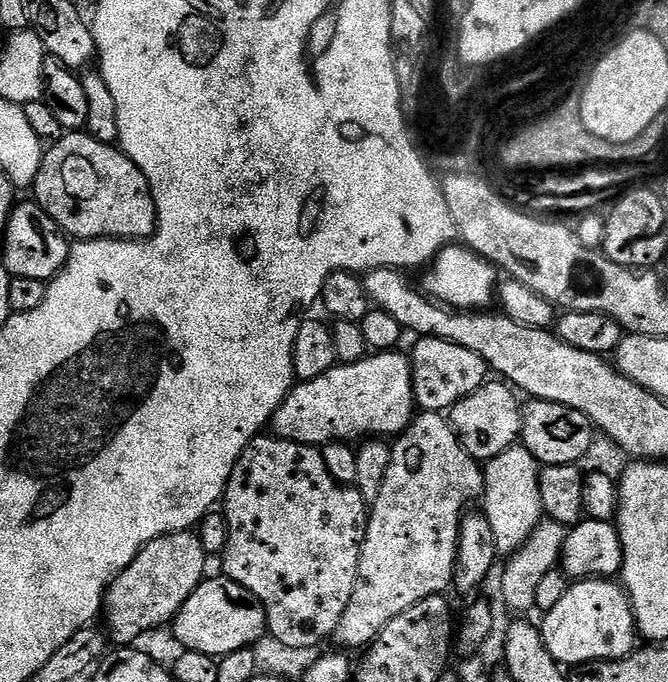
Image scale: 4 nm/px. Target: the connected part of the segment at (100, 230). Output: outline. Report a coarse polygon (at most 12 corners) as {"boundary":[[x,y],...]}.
{"boundary":[[72,130],[35,203],[77,241],[146,240],[150,186],[119,147]]}

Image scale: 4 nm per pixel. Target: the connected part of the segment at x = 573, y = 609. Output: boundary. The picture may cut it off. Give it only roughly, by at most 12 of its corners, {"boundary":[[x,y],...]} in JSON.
{"boundary":[[577,579],[539,625],[560,665],[622,660],[636,616],[619,583]]}

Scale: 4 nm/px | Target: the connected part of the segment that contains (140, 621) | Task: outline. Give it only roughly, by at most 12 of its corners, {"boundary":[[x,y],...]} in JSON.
{"boundary":[[193,531],[150,542],[112,579],[116,646],[171,623],[204,579]]}

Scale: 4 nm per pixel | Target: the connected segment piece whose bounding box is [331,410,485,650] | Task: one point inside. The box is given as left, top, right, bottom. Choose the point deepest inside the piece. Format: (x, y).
(409, 553)

